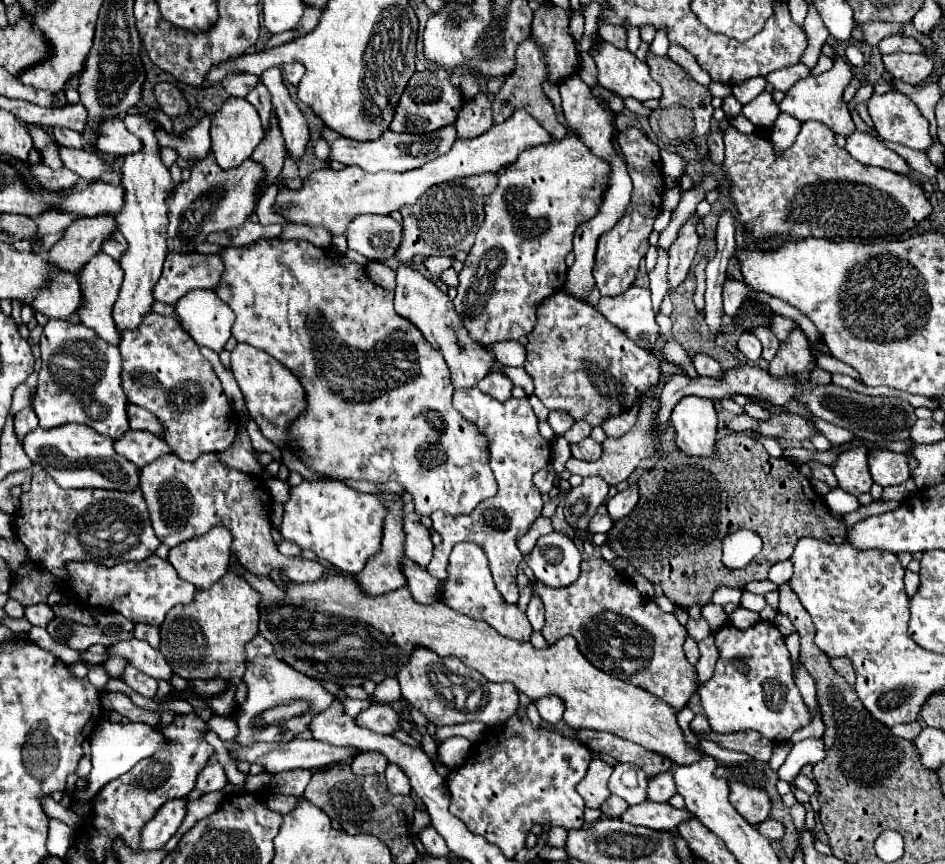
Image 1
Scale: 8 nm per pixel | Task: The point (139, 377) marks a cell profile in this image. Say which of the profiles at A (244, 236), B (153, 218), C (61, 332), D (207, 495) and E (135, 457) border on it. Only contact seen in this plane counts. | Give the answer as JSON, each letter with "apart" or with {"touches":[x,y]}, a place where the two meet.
{"A":"apart","B":{"touches":[138,325]},"C":{"touches":[120,375]},"D":{"touches":[194,459]},"E":{"touches":[166,443]}}

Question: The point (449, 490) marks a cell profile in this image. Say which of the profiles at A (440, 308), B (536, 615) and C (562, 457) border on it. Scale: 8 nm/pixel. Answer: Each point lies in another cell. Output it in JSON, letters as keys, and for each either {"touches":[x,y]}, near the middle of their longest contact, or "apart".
{"A":{"touches":[424,339]},"B":"apart","C":"apart"}

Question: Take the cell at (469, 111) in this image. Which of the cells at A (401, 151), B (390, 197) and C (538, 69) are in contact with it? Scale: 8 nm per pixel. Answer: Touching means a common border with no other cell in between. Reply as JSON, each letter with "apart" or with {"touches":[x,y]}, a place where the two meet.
{"A":{"touches":[455,131]},"B":{"touches":[476,136]},"C":{"touches":[491,109]}}

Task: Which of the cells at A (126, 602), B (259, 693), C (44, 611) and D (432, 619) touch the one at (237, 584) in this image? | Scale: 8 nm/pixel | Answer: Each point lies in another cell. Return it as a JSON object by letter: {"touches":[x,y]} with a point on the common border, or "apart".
{"A":{"touches":[176,605]},"B":{"touches":[243,670]},"C":"apart","D":{"touches":[259,599]}}

